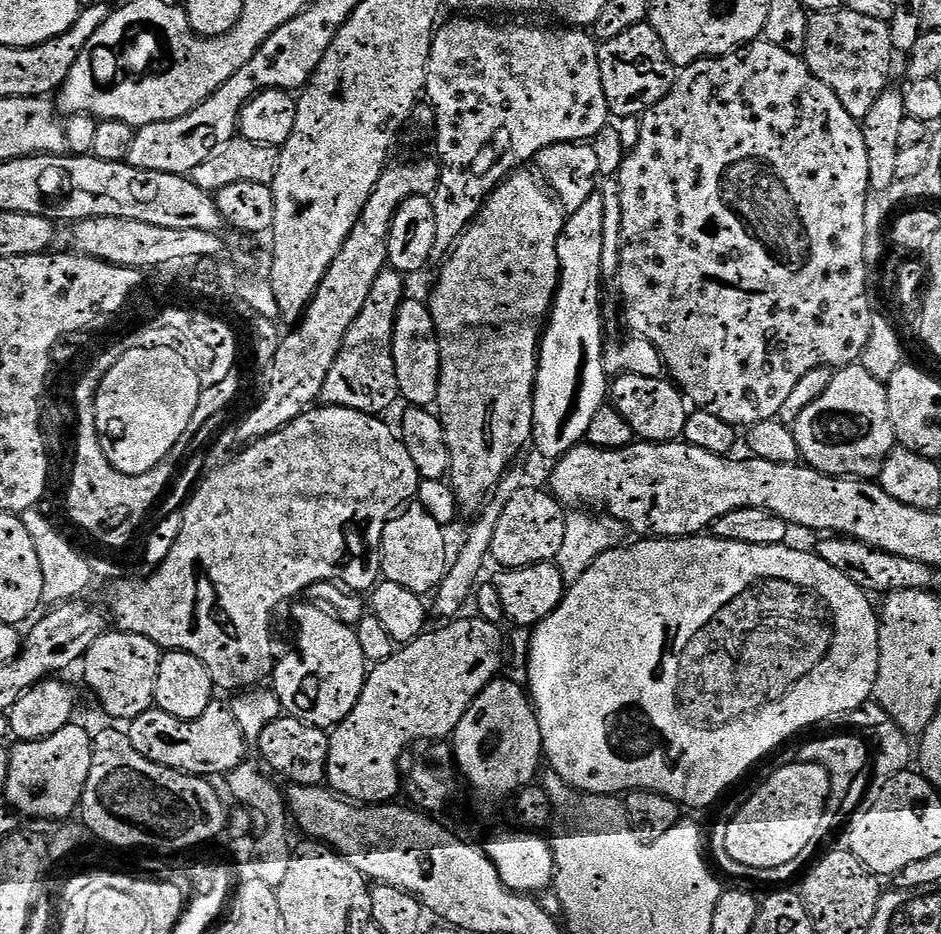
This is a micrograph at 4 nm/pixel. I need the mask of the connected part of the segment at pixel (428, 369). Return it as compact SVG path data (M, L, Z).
M405 298L400 303L394 326L394 370L398 374L400 395L405 405L414 408L431 409L440 399L440 340L436 337L436 323L432 317L431 307L420 300Z

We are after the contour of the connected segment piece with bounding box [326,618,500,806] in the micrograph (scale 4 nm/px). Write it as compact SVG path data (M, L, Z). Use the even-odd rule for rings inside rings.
M453 619L437 632L425 631L417 640L393 651L388 660L379 661L373 672L371 669L367 673L358 702L349 716L331 729L328 737L326 784L331 791L364 806L395 801L400 788L402 792L400 755L404 751L407 753L417 742L440 742L451 737L474 698L488 683L497 679L499 672L496 671L500 668L499 630L488 620L464 619Z

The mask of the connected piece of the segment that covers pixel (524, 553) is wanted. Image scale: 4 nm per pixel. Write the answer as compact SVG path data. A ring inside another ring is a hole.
M520 488L518 494L510 498L506 510L502 510L502 518L498 518L490 556L493 561L496 559L500 563L501 569L525 568L531 564L546 564L556 559L562 546L566 512L551 491L541 488Z

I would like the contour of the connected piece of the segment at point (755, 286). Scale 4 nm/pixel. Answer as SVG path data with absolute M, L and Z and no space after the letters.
M757 38L731 52L726 56L714 56L696 61L688 65L676 77L676 85L670 90L666 98L662 98L645 112L640 121L640 133L638 142L627 153L628 157L620 164L618 181L621 186L621 240L620 240L620 268L618 285L620 284L620 296L624 299L624 316L628 324L633 328L637 337L648 339L661 354L667 375L671 377L677 388L684 393L685 397L697 409L716 415L733 426L751 426L758 422L775 420L779 411L782 410L786 398L794 391L794 386L805 378L808 371L815 368L830 368L839 370L845 366L852 366L859 361L860 355L866 350L866 342L870 342L870 330L874 323L872 317L872 304L868 301L868 272L870 265L864 260L864 239L866 238L866 202L870 195L870 167L867 158L866 142L864 141L861 125L850 114L846 114L846 106L838 102L838 98L818 78L814 78L811 70L804 65L803 59L794 54L786 54L779 46L766 42L763 38Z

